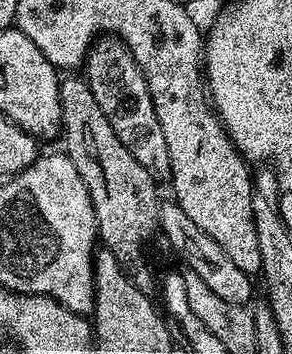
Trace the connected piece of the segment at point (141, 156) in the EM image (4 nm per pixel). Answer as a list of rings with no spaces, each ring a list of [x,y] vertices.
[[[103,35],[90,47],[86,57],[84,76],[88,87],[92,87],[92,96],[100,111],[108,118],[112,131],[116,131],[116,139],[128,147],[132,159],[154,177],[155,182],[166,183],[170,179],[170,160],[168,159],[168,143],[164,139],[164,130],[160,127],[160,119],[156,119],[156,107],[152,103],[152,95],[148,91],[148,83],[130,54],[130,49],[113,35]]]

